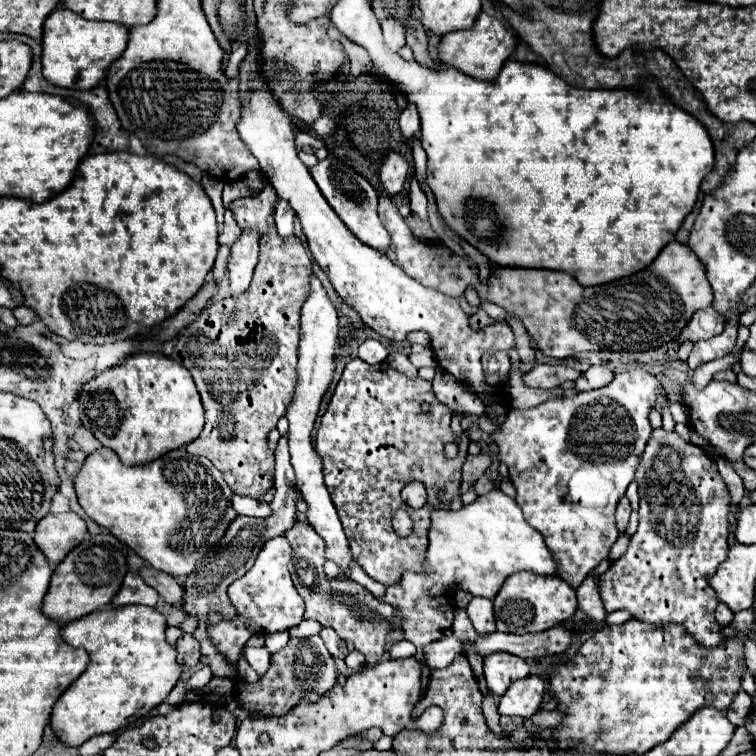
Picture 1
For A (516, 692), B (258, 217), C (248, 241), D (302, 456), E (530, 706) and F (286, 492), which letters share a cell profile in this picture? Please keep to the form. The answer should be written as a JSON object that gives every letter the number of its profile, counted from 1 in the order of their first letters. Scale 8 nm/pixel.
{"A":1,"B":2,"C":3,"D":4,"E":1,"F":5}

